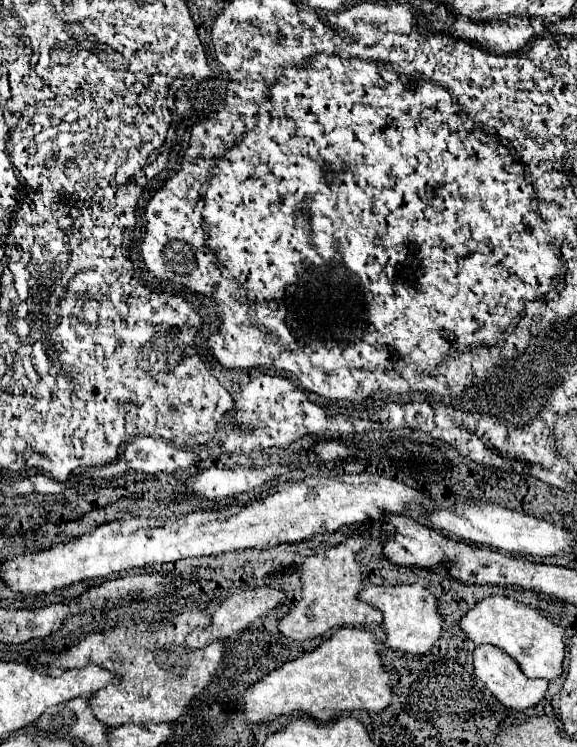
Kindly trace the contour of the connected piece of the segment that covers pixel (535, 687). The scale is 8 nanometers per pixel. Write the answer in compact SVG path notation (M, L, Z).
M498 647L474 649L474 673L492 691L492 695L510 709L528 709L540 703L548 689L546 679L528 679L526 675L522 675L522 669L518 667L518 663L514 663L504 651L498 651Z

